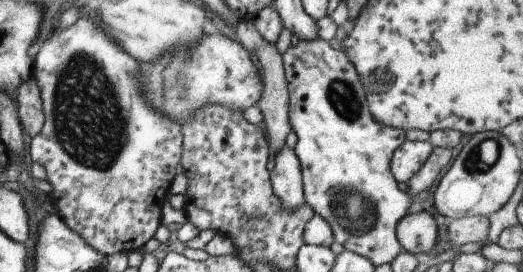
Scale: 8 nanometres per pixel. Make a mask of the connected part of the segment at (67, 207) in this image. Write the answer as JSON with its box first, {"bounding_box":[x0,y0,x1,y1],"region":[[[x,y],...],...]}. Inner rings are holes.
{"bounding_box":[26,18,183,256],"region":[[[79,18],[66,30],[54,33],[47,41],[42,42],[36,57],[33,58],[32,78],[36,78],[38,86],[40,86],[40,100],[42,100],[42,114],[44,114],[44,126],[40,130],[40,134],[34,136],[30,142],[30,148],[27,149],[26,155],[29,161],[38,162],[44,166],[46,170],[46,180],[52,186],[53,194],[48,195],[48,199],[52,200],[55,205],[56,212],[62,222],[66,224],[66,228],[70,228],[72,232],[76,232],[78,236],[82,236],[84,244],[88,244],[94,252],[110,256],[117,252],[133,252],[138,251],[151,238],[154,238],[156,229],[160,226],[160,210],[165,201],[166,194],[174,177],[178,173],[176,168],[180,166],[183,134],[182,129],[178,126],[178,122],[168,122],[168,118],[164,118],[164,114],[158,114],[148,100],[144,98],[144,81],[146,75],[141,70],[140,61],[132,58],[114,38],[108,38],[108,34],[104,34],[104,26],[100,26],[100,22],[96,22],[96,18]]]}

